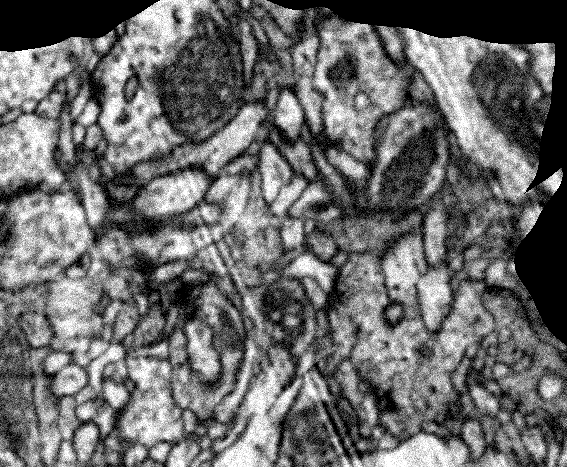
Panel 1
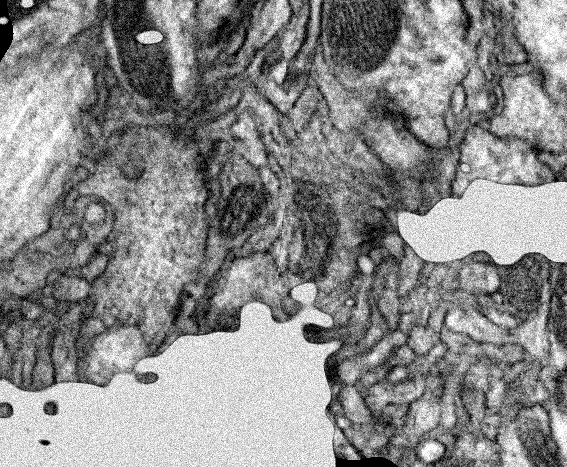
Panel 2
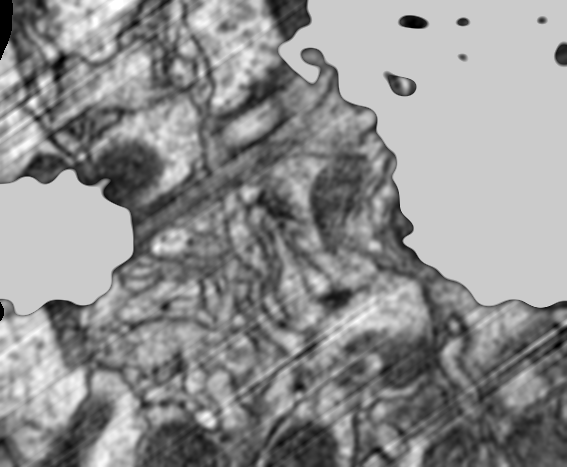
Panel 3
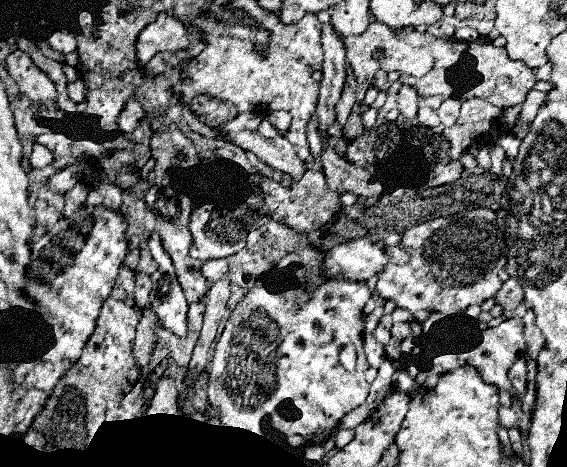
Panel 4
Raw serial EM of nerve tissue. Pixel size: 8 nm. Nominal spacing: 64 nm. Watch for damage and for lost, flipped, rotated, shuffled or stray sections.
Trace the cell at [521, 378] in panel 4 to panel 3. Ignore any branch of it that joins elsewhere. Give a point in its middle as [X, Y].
[45, 77]

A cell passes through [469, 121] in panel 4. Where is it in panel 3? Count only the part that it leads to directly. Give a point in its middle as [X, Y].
[168, 272]

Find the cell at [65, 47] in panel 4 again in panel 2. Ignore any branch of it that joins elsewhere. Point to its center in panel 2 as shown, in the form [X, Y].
[67, 291]

